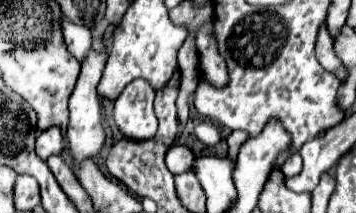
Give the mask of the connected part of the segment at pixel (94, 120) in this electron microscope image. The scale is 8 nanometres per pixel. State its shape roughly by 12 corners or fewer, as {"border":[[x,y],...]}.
{"border":[[90,50],[70,96],[76,164],[104,144],[96,86],[108,54]]}

